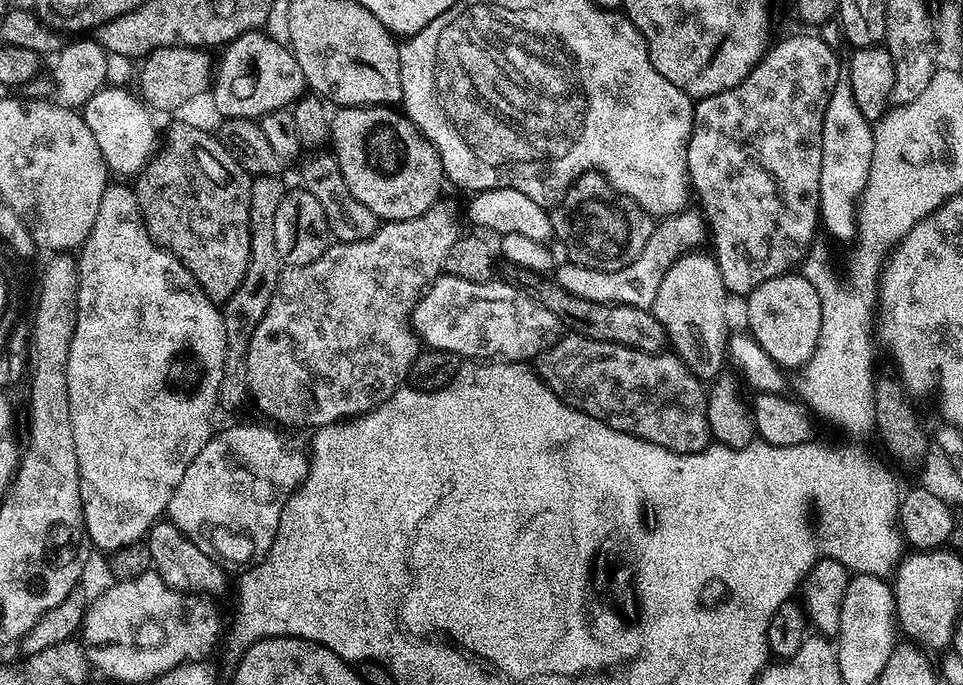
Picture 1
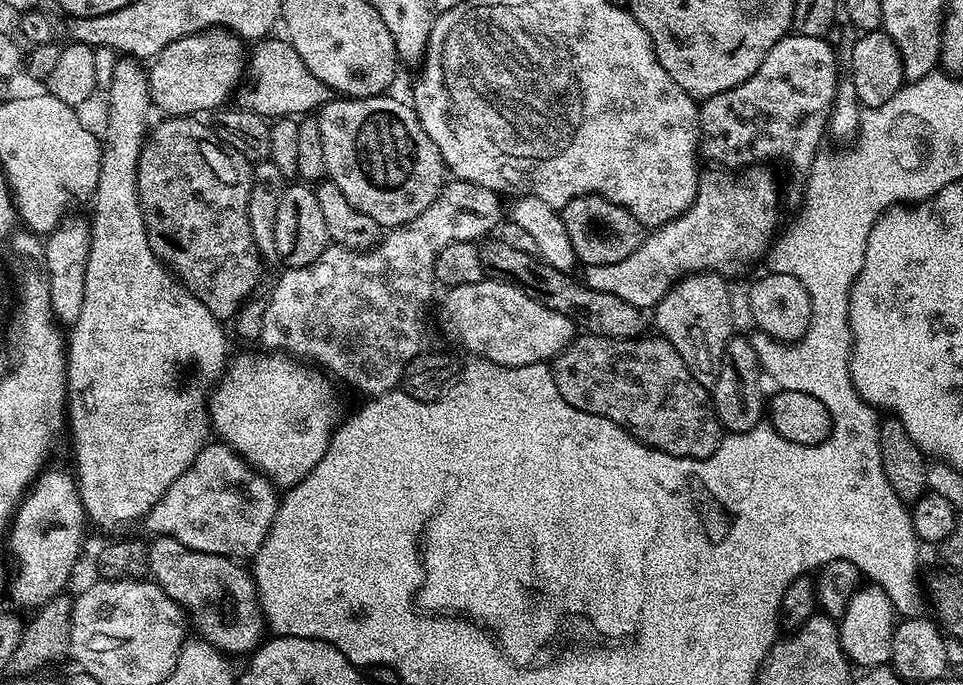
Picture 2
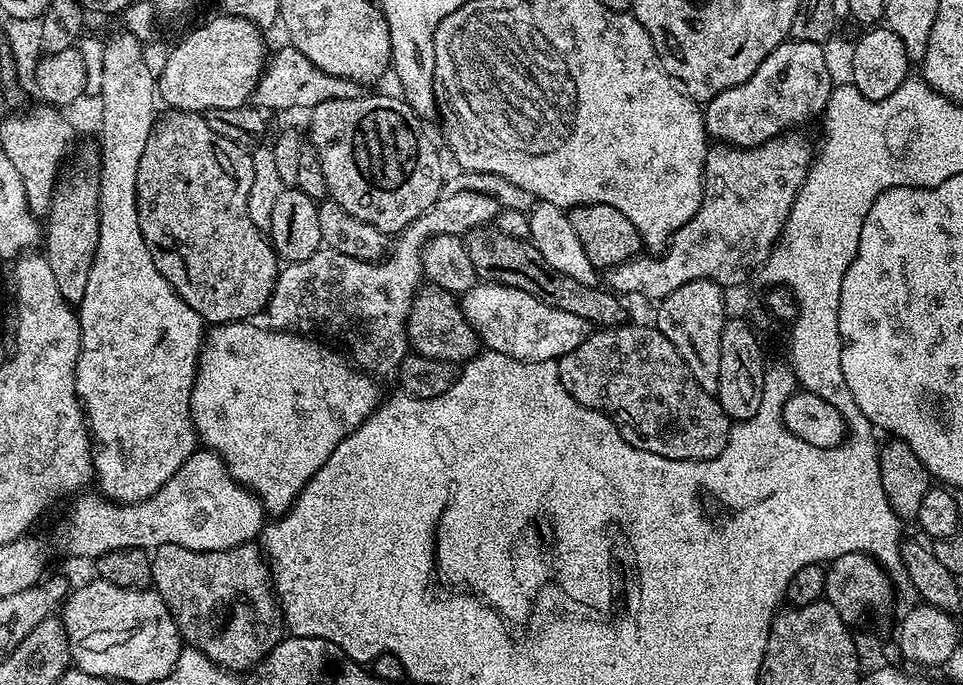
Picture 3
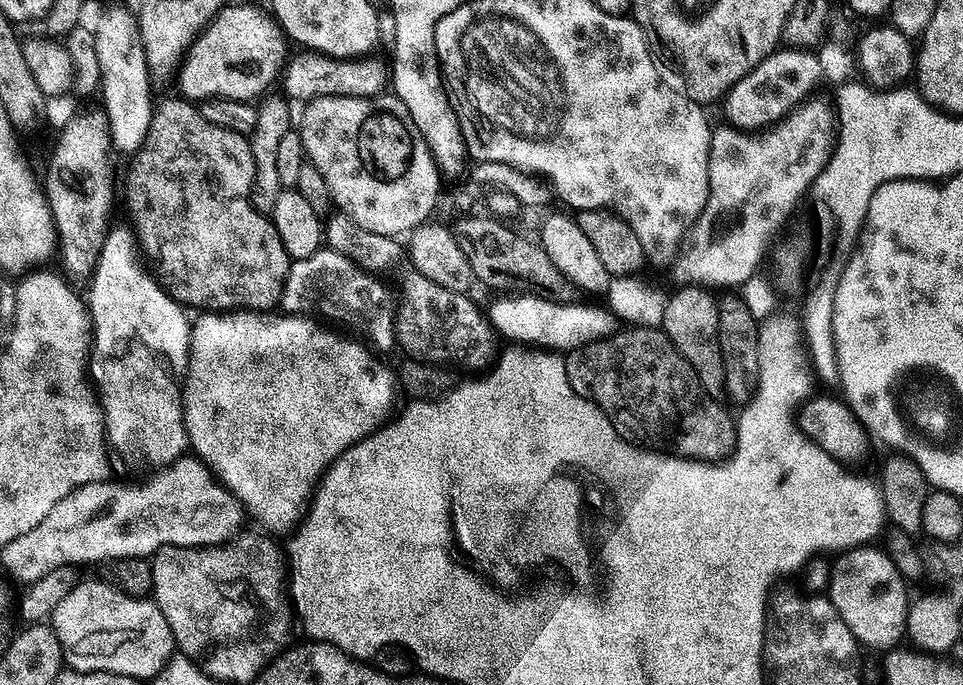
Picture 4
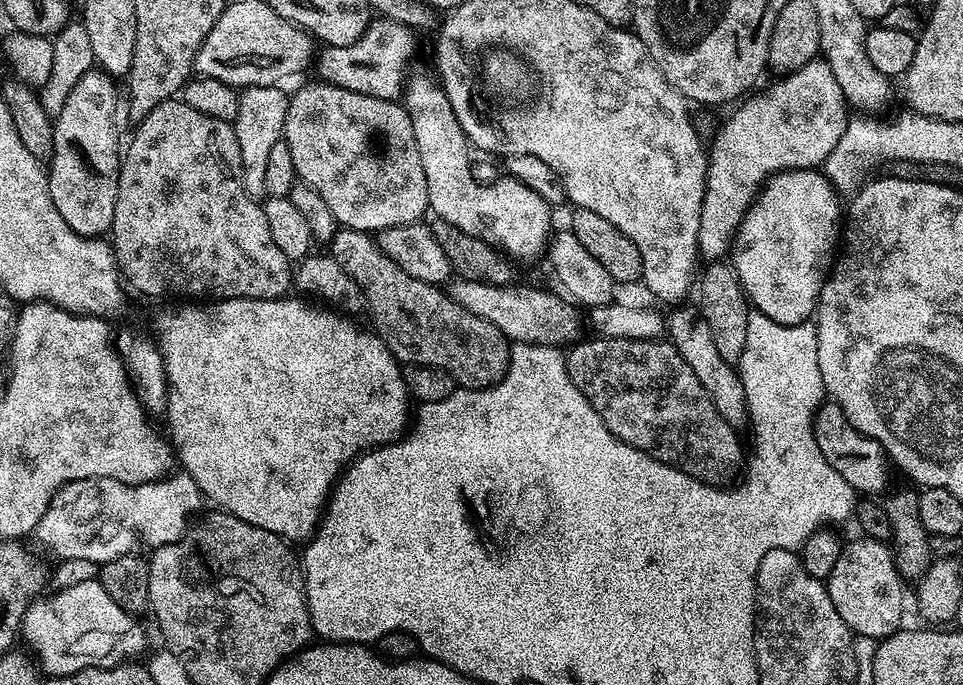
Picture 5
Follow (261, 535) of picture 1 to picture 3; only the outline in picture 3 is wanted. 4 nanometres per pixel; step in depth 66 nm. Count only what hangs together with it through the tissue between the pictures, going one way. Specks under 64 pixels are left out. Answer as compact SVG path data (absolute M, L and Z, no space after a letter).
M207 450L193 452L156 493L144 500L119 504L100 494L84 495L73 499L77 500L68 520L60 524L60 544L72 556L95 558L107 552L155 550L163 544L181 544L199 552L230 550L253 543L266 523L260 499L236 483L223 460Z

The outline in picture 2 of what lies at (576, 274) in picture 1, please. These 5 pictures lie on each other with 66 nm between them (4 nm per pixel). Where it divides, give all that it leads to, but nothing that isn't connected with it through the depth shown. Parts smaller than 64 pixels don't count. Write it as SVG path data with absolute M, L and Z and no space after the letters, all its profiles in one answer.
M745 167L741 171L744 173L737 180L728 170L701 171L694 202L681 216L666 222L660 228L651 229L641 240L638 250L630 254L630 258L622 258L622 262L587 265L582 273L584 283L594 290L602 290L602 294L614 294L617 298L630 302L635 308L652 310L670 291L673 283L689 273L728 274L731 268L740 268L744 262L767 253L774 240L772 231L776 228L776 219L780 216L780 192L776 189L775 178L764 168L767 167Z

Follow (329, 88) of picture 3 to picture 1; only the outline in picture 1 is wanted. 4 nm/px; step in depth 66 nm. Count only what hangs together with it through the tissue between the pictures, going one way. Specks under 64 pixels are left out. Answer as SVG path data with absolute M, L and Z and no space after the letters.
M264 30L247 32L223 49L224 57L218 60L210 88L210 97L221 117L259 118L279 108L288 108L305 95L302 66L298 66L291 47L284 42L279 44L266 33Z

